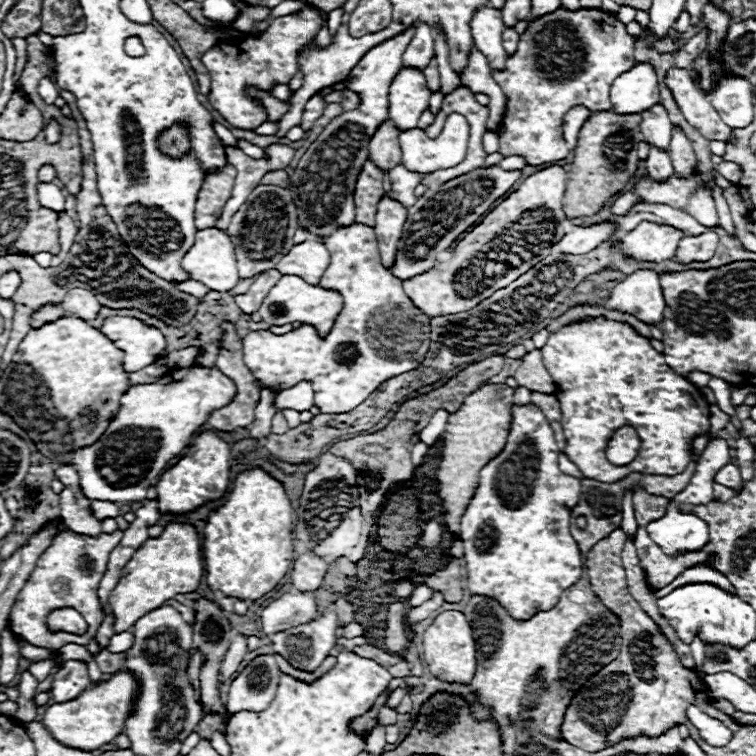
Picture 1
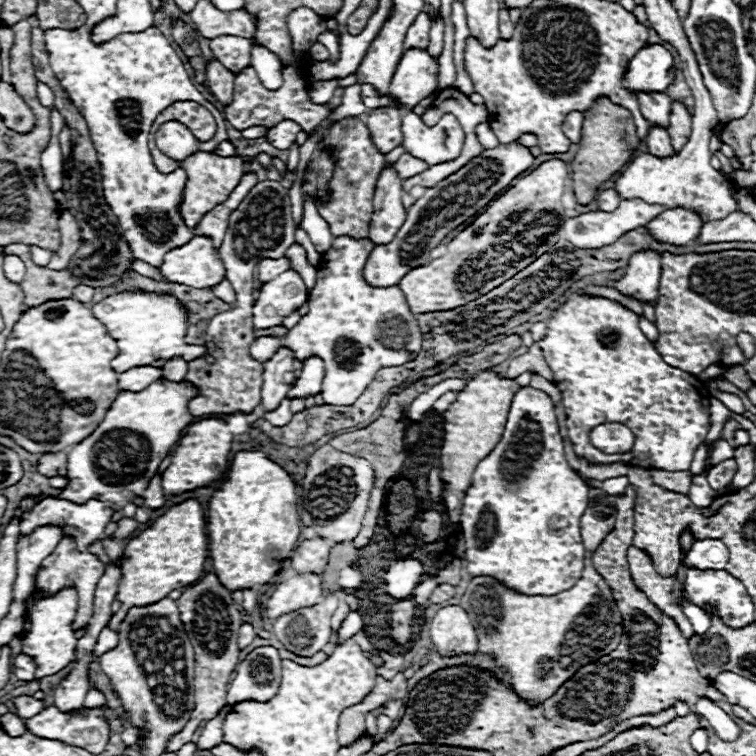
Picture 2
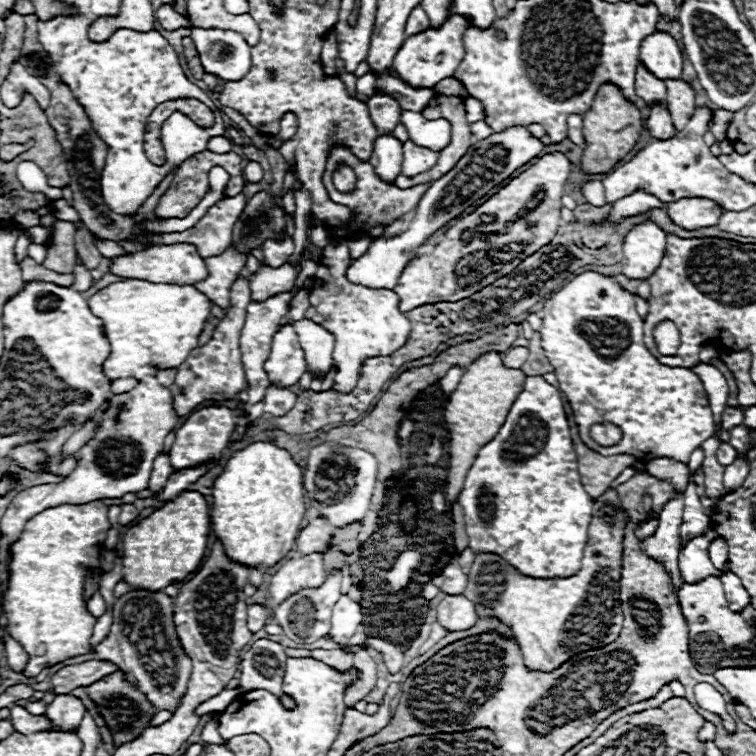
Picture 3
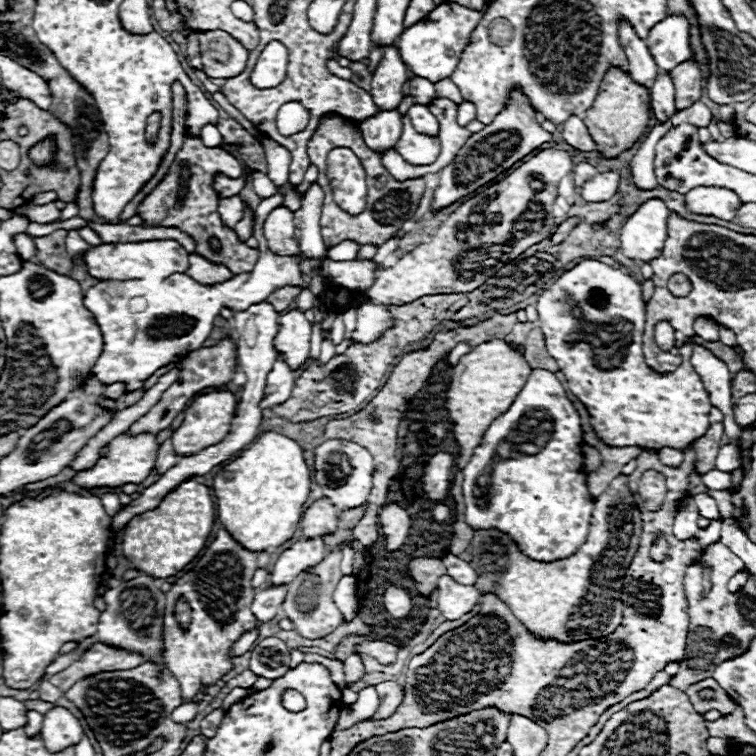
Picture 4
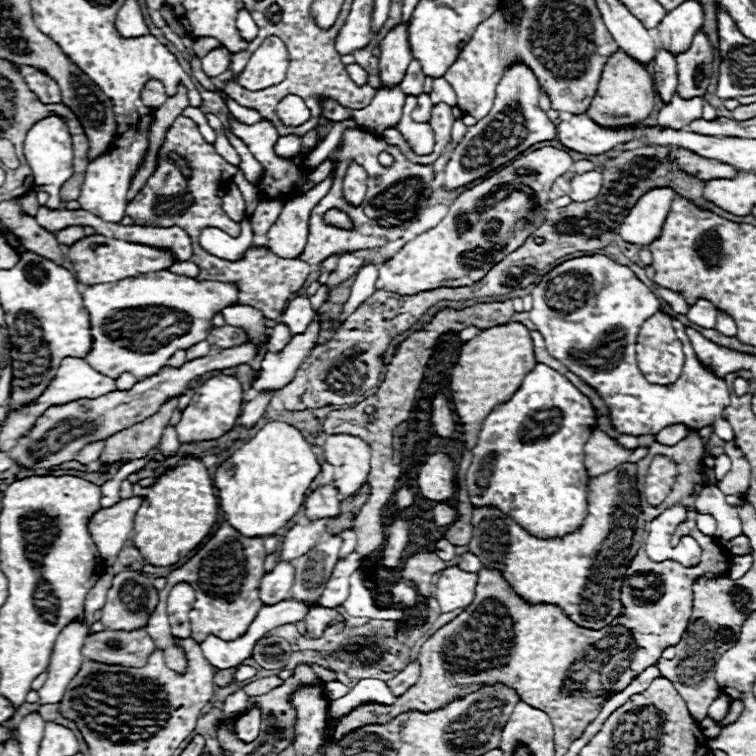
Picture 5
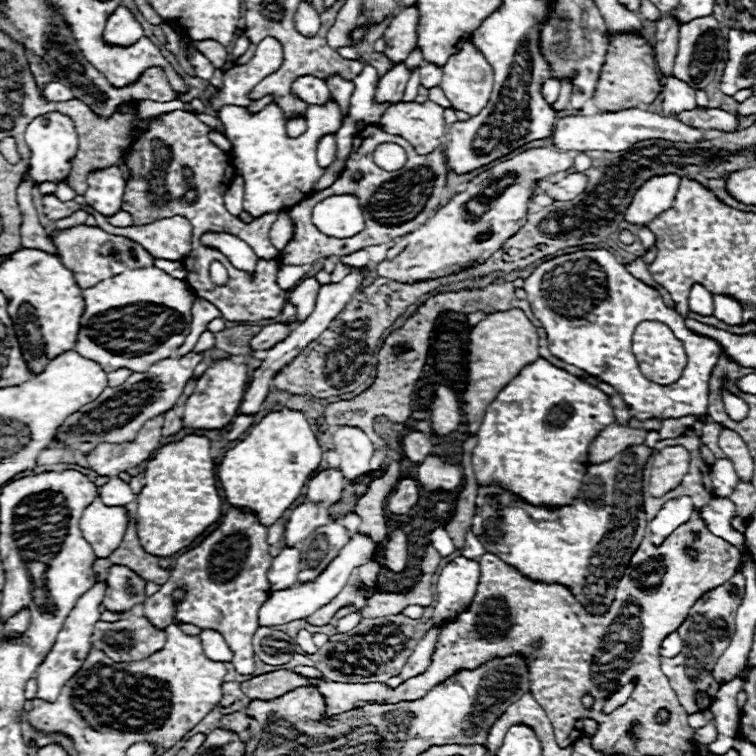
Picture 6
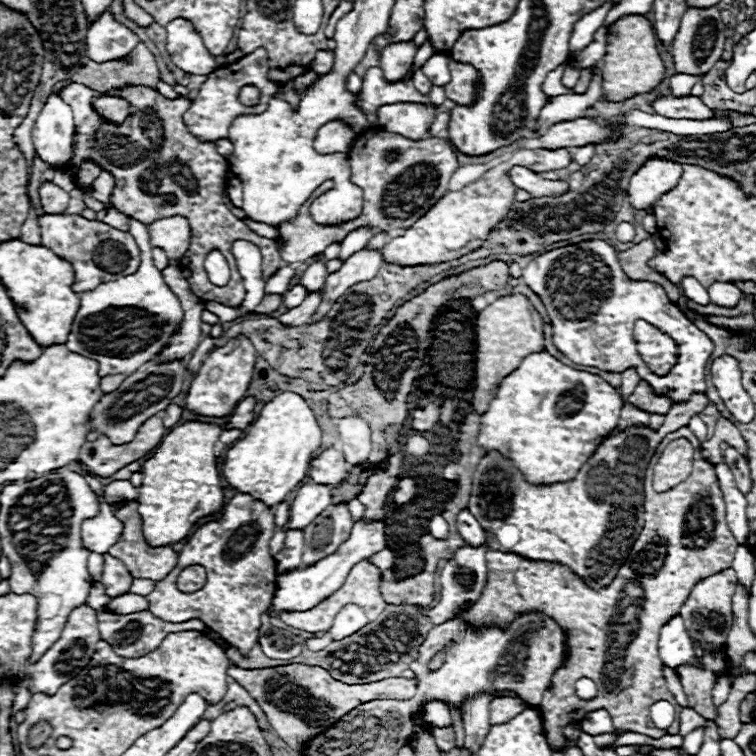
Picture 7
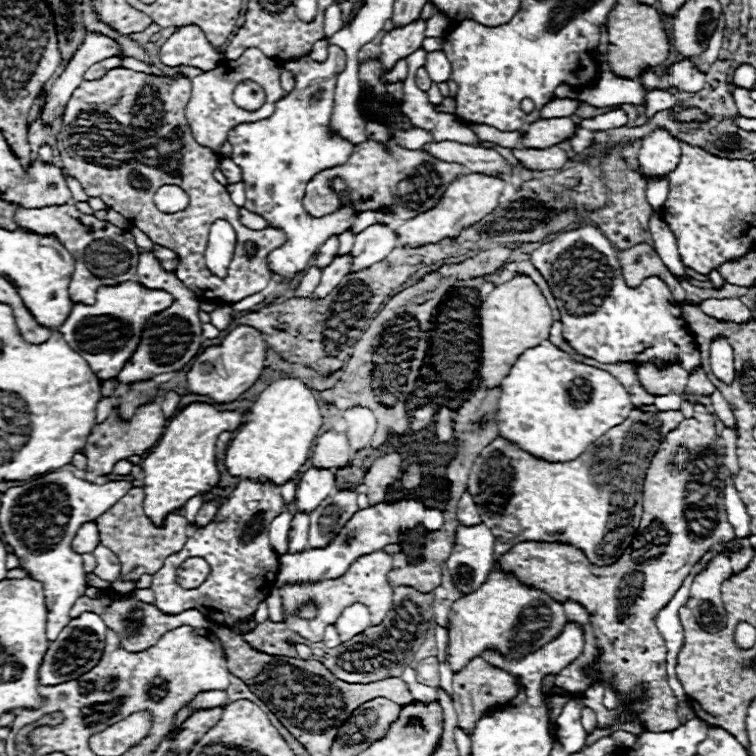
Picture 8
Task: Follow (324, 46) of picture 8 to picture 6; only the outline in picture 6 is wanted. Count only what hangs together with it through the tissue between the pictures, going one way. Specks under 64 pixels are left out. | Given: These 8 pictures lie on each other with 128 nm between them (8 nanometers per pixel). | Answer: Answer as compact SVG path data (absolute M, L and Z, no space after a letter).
M334 76L334 78L328 80L328 88L330 88L334 100L336 100L338 106L340 106L342 116L346 118L346 116L348 116L348 106L350 106L350 94L352 94L352 90L354 90L354 84L352 84L352 82L346 82L346 80L338 78L338 76Z

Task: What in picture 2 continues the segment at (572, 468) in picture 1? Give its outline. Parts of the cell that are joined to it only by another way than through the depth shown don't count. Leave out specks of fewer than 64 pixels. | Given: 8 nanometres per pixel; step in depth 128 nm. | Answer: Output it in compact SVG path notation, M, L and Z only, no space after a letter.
M620 476L620 478L610 478L610 480L606 480L606 482L591 480L587 481L587 484L596 488L604 488L608 494L618 496L618 494L624 494L624 490L626 490L626 486L628 486L628 478L626 478L626 476Z

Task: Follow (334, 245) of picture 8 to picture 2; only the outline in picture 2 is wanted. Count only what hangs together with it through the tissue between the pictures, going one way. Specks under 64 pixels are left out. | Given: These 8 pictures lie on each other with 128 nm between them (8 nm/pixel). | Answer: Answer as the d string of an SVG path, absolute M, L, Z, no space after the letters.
M280 348L274 358L270 362L266 362L264 366L264 384L260 390L260 404L262 408L268 410L276 410L278 404L282 402L282 398L288 394L288 390L292 388L292 384L298 380L300 370L302 370L302 362L294 362L294 370L286 372L286 374L278 374L278 362L282 360L292 360L292 352L288 348Z

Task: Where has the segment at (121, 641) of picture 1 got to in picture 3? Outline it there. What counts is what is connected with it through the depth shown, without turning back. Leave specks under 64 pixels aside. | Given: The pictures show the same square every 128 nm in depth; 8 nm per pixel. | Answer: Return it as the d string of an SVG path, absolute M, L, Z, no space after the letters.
M100 500L86 504L62 504L56 508L46 508L34 518L30 518L20 534L20 540L12 544L14 562L10 564L10 588L4 598L4 616L8 620L10 636L28 652L30 662L24 670L24 676L38 676L44 668L60 664L68 658L94 652L90 638L94 632L92 614L86 610L82 600L84 592L84 572L86 568L98 568L98 552L104 546L106 532L112 524L108 522L108 506Z

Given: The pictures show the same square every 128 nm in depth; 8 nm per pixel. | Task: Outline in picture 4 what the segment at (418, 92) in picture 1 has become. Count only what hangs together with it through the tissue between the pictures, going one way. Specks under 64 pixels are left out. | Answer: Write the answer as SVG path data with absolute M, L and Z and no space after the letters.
M452 2L440 4L438 8L434 8L430 12L430 16L426 20L420 20L418 24L414 24L402 32L400 40L396 42L402 62L406 62L406 68L412 74L426 78L430 82L448 78L456 70L456 66L460 62L460 54L464 52L464 48L470 40L470 32L476 28L476 24L484 16L484 12L486 10L474 12L474 10L468 10L468 8L452 4Z

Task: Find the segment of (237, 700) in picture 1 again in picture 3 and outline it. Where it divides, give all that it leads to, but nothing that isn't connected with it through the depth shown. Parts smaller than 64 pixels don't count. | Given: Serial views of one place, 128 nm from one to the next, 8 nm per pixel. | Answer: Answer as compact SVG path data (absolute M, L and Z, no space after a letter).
M254 642L240 662L242 678L236 686L238 694L246 694L250 690L270 690L272 694L278 694L282 688L286 658L288 656L278 642Z

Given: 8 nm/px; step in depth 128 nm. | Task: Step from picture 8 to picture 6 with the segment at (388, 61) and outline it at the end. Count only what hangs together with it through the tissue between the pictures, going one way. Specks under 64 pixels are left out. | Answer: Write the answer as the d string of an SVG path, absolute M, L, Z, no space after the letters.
M404 62L392 66L390 72L380 78L374 100L376 102L390 102L390 106L398 104L402 100L402 94L404 94L408 78L410 78L410 72L406 70Z

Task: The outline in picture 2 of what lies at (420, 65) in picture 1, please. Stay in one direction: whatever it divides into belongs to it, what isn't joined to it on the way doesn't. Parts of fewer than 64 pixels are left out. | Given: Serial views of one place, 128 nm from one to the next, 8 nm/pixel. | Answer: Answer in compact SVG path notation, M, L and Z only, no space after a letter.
M420 12L416 22L408 28L408 34L406 34L406 40L404 40L406 50L426 48L428 46L428 34L430 34L430 18L424 12Z

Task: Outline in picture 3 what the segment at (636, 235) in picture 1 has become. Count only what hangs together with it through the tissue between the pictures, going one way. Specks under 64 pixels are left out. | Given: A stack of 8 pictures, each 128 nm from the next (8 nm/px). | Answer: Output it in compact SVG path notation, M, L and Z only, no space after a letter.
M682 198L674 204L668 204L670 220L684 230L716 226L722 212L722 208L718 210L718 206L706 198Z

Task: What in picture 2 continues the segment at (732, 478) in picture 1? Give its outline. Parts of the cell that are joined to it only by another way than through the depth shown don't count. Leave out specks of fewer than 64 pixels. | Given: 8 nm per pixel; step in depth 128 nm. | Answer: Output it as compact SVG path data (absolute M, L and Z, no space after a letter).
M734 459L725 460L722 464L714 466L714 468L708 472L708 484L710 484L716 492L722 492L722 488L734 478L736 469L737 464Z

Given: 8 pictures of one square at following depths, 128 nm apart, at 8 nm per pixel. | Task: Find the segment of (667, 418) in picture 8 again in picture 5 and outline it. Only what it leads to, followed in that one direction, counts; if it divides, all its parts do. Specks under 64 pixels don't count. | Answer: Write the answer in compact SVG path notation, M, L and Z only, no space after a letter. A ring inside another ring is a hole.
M680 424L668 426L668 428L664 428L664 430L660 432L662 444L674 444L674 442L680 442L680 440L686 438L686 436L688 436L688 428L686 428L686 426L680 426ZM620 464L618 468L598 476L590 478L588 482L588 518L576 530L574 534L568 534L562 540L538 540L530 536L526 530L522 530L516 522L512 522L508 516L504 516L500 510L494 508L482 508L474 510L472 516L472 542L468 544L470 552L476 554L482 562L482 566L492 566L506 576L506 582L512 586L514 592L518 592L526 602L530 604L556 604L564 610L564 614L592 630L606 628L614 618L618 618L624 610L620 600L620 588L626 574L626 568L630 566L632 558L636 556L638 548L644 542L646 536L646 522L642 518L640 510L640 494L636 490L636 464Z

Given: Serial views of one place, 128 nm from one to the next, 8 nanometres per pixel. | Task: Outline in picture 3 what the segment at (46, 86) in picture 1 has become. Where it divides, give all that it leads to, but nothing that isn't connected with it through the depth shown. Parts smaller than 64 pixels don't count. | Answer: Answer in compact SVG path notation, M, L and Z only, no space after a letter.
M14 64L6 84L2 86L2 100L4 100L4 104L6 106L16 106L20 102L20 94L24 90L28 90L36 98L40 108L46 110L46 106L50 102L48 88L36 76L30 76L22 64Z

